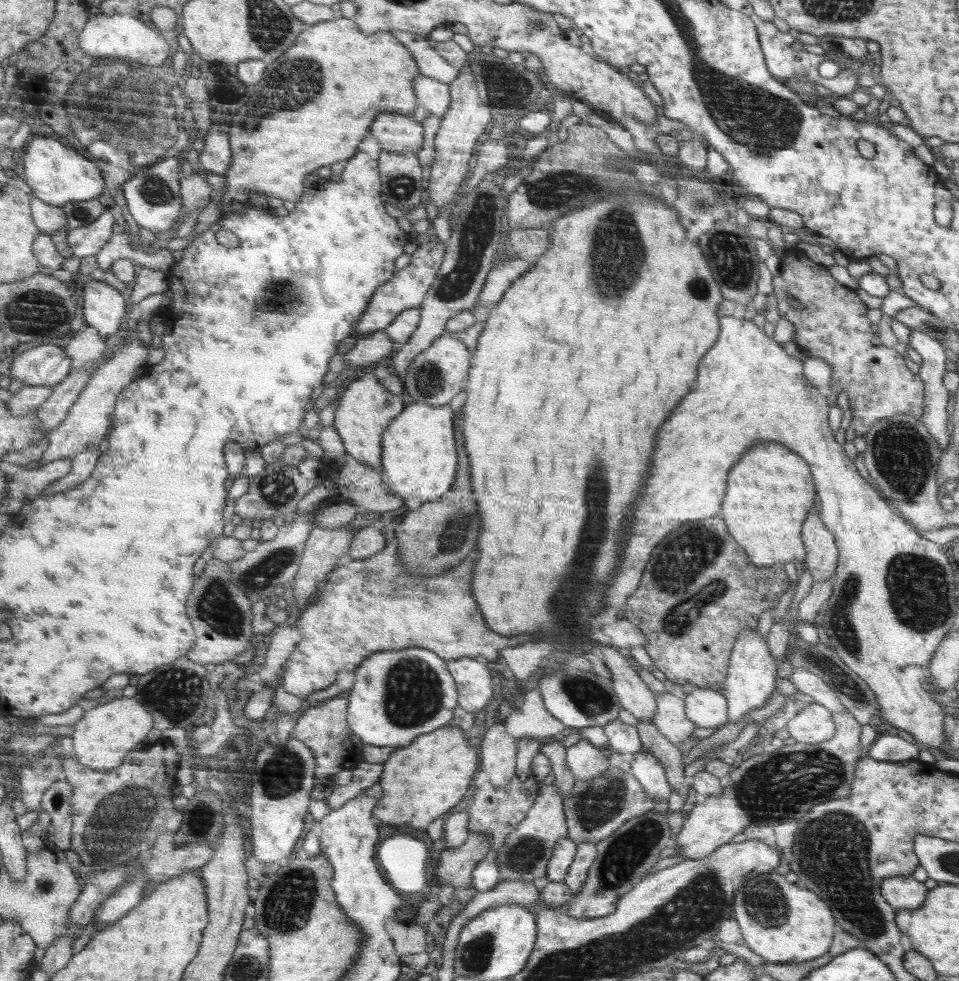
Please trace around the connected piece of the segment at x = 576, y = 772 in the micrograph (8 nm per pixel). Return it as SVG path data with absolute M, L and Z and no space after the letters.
M579 741L577 744L570 744L565 750L565 762L567 768L571 771L572 777L575 781L586 783L598 779L603 776L610 768L608 754L601 747L589 744L587 741Z

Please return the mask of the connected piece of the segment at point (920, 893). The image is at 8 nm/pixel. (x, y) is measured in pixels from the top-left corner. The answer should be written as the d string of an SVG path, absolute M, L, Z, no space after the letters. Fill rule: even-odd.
M891 876L884 880L882 894L895 910L920 908L927 900L928 888L922 882L906 876Z

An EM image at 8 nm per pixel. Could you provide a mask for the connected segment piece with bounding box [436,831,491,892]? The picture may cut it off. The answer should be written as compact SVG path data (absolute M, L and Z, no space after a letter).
M470 831L466 842L458 848L444 850L438 864L439 891L443 884L452 884L455 892L472 886L472 873L477 864L491 855L490 837L486 833Z

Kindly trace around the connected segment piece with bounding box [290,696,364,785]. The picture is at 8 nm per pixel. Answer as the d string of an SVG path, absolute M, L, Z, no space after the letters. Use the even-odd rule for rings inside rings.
M346 697L326 700L319 704L306 705L301 716L296 721L291 736L302 742L311 750L315 758L316 780L322 785L333 784L332 778L344 770L352 771L358 762L362 762L362 741L352 732L349 724L346 724L346 706L349 702Z

